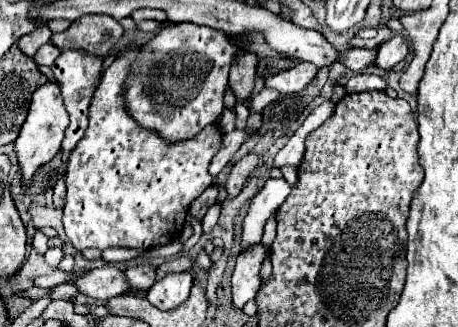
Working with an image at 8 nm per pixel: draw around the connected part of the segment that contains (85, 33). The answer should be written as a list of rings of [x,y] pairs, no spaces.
[[[103,17],[99,21],[75,21],[67,31],[55,33],[51,43],[59,49],[85,51],[89,55],[105,55],[123,35],[123,27],[113,17]]]

